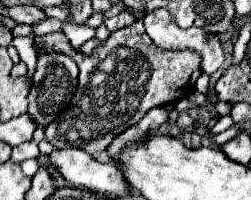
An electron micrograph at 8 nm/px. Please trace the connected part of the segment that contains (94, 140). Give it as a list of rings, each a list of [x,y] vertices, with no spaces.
[[[135,22],[129,28],[113,32],[109,40],[103,42],[101,48],[97,48],[97,52],[91,56],[73,50],[63,32],[53,32],[37,40],[41,42],[41,48],[47,46],[71,56],[81,70],[77,88],[91,88],[91,92],[79,92],[73,96],[69,108],[59,116],[59,128],[55,128],[59,146],[81,146],[91,156],[103,152],[115,136],[137,124],[151,108],[175,104],[187,96],[201,76],[199,54],[189,50],[161,50],[145,34],[143,22]]]

